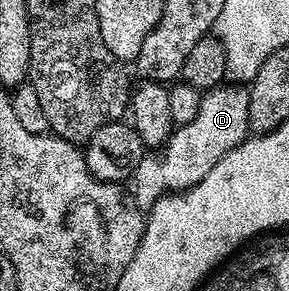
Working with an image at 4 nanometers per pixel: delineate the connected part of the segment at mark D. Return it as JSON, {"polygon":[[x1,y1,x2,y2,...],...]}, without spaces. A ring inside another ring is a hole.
{"polygon":[[224,83,209,89,201,96,198,115,194,115,190,123,179,126,173,132,172,138,166,142,159,155,145,156,144,169,140,169,140,181,148,185,148,193,158,193,160,196,191,189,203,177,210,175,218,159,241,145,249,133,247,88],[160,155,161,157,156,157]]}

